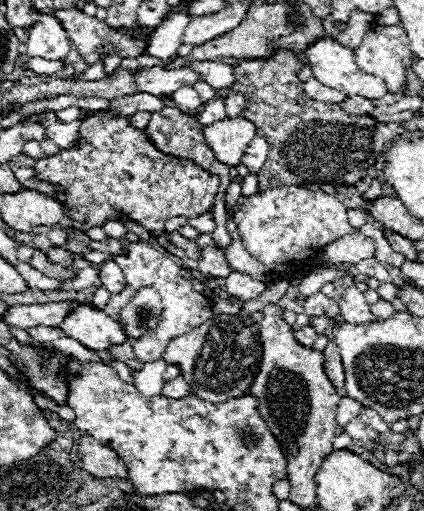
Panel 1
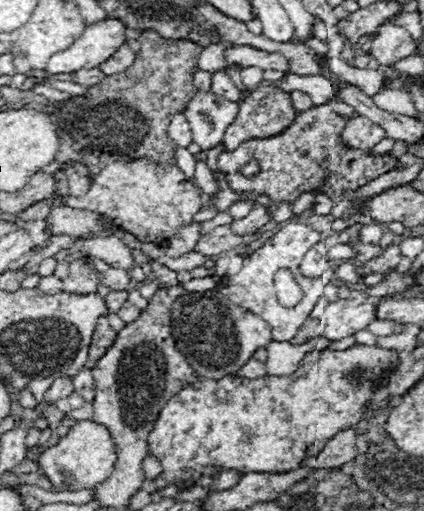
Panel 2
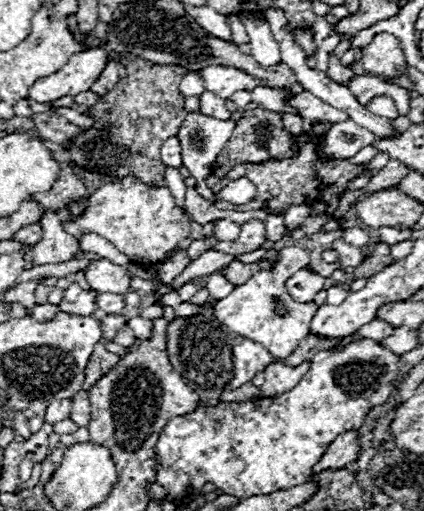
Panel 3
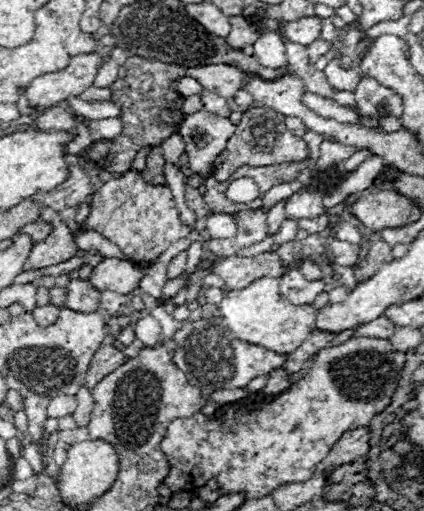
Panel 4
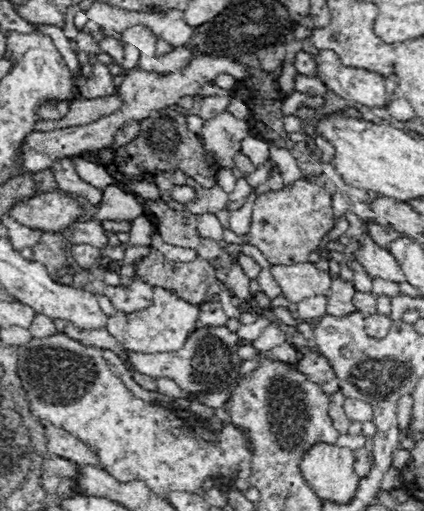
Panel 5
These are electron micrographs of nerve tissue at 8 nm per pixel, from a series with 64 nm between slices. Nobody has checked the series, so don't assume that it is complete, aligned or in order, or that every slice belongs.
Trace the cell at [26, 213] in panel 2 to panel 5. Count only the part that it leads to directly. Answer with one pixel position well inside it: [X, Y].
[383, 236]

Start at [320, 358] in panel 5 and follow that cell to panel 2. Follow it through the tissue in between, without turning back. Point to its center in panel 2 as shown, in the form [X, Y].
[104, 336]

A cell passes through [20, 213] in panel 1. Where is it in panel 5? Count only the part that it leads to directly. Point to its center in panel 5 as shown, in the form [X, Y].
[53, 212]

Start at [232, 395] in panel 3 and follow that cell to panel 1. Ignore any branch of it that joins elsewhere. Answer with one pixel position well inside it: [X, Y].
[177, 389]

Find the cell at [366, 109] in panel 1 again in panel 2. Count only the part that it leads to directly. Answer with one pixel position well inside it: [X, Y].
[88, 78]

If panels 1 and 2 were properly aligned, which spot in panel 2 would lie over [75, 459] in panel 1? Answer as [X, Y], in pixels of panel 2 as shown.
[353, 455]

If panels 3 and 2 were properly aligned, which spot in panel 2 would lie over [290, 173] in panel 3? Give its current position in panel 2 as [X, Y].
[301, 152]

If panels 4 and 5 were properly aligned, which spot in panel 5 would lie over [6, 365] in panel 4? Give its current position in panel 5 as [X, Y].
[418, 374]

